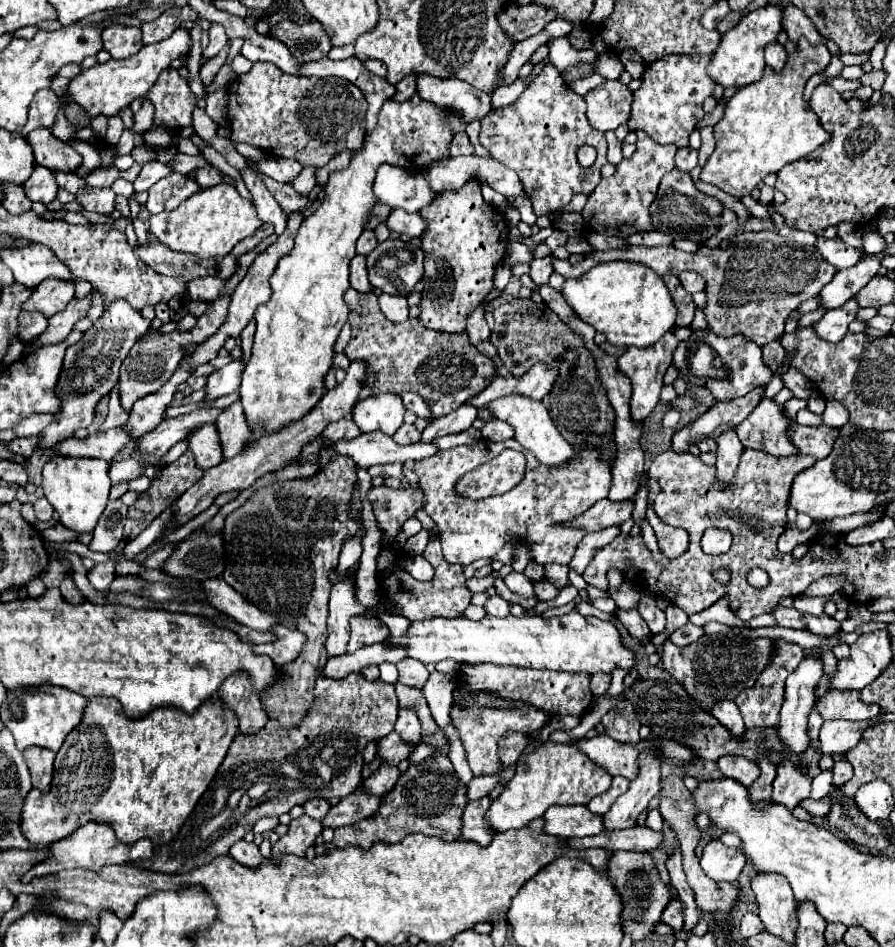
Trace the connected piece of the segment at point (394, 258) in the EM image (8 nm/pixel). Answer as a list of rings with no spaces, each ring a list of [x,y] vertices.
[[[384,241],[368,255],[370,283],[390,295],[408,295],[424,273],[424,253],[412,241]]]

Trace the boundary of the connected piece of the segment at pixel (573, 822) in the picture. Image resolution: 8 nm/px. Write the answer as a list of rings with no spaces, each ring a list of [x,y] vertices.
[[[584,805],[550,807],[544,813],[544,819],[546,819],[544,831],[564,839],[598,835],[604,831],[604,817],[588,811],[588,807]]]

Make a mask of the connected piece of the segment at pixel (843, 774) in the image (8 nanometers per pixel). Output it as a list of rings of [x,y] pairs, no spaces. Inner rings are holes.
[[[846,759],[834,763],[834,785],[844,785],[848,779],[852,779],[852,775],[852,765]]]

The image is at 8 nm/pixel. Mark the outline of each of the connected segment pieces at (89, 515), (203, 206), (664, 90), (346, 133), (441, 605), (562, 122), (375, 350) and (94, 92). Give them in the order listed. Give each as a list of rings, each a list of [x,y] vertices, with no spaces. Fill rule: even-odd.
[[[54,455],[44,463],[42,469],[42,489],[46,499],[58,513],[58,519],[64,527],[86,533],[92,531],[108,503],[110,479],[108,479],[108,461],[90,459],[90,457],[66,457]]]
[[[226,183],[202,189],[190,199],[182,201],[176,209],[150,217],[150,231],[164,241],[164,245],[172,247],[174,251],[194,253],[198,257],[228,255],[238,241],[250,237],[260,227],[262,221],[258,219],[252,201],[240,197],[236,187]]]
[[[668,55],[656,63],[646,65],[642,85],[638,91],[634,91],[632,111],[628,119],[630,131],[644,131],[660,145],[672,143],[676,147],[686,147],[690,133],[704,117],[702,103],[712,95],[716,87],[716,83],[706,73],[710,59],[710,55]]]
[[[256,63],[248,73],[238,75],[228,85],[228,123],[230,123],[230,141],[248,143],[270,155],[292,157],[302,165],[324,167],[334,155],[344,149],[360,149],[364,143],[364,119],[366,119],[366,99],[362,91],[340,77],[292,77],[284,75],[272,63]]]
[[[440,537],[428,541],[424,557],[434,561],[434,569],[436,569],[432,581],[428,581],[428,583],[416,581],[402,567],[400,557],[396,557],[394,563],[388,569],[378,573],[378,581],[380,581],[380,587],[384,587],[384,595],[390,597],[390,603],[398,603],[398,607],[400,607],[398,611],[394,611],[394,615],[404,615],[410,621],[424,621],[424,619],[434,619],[434,617],[460,617],[464,613],[464,609],[470,605],[470,597],[472,597],[470,589],[466,587],[464,569],[460,565],[452,565],[452,563],[444,561],[442,547],[440,547]],[[394,599],[398,599],[398,601],[394,601]]]
[[[550,63],[544,65],[542,73],[524,89],[516,103],[492,109],[482,119],[480,143],[496,161],[518,173],[538,217],[566,207],[576,193],[592,193],[602,179],[602,165],[608,163],[604,133],[588,123],[584,97],[576,95]],[[582,145],[598,151],[592,167],[582,167],[576,159]]]
[[[348,289],[344,299],[350,309],[352,327],[352,339],[344,353],[350,359],[364,359],[368,369],[378,373],[374,393],[398,393],[400,389],[412,389],[426,401],[432,419],[438,419],[482,393],[496,377],[492,359],[470,345],[466,331],[448,337],[444,331],[424,327],[420,319],[392,323],[382,315],[374,293]]]
[[[180,27],[168,39],[158,41],[158,43],[152,43],[152,45],[144,45],[132,57],[110,59],[106,63],[96,63],[92,69],[82,71],[70,83],[70,89],[68,89],[70,91],[70,97],[76,103],[80,103],[80,107],[84,107],[92,117],[96,117],[98,113],[104,113],[106,117],[112,117],[122,107],[128,107],[132,99],[144,97],[150,91],[150,87],[156,83],[156,79],[160,77],[160,73],[164,69],[168,69],[174,59],[180,59],[180,57],[188,55],[190,47],[192,47],[190,31]]]

